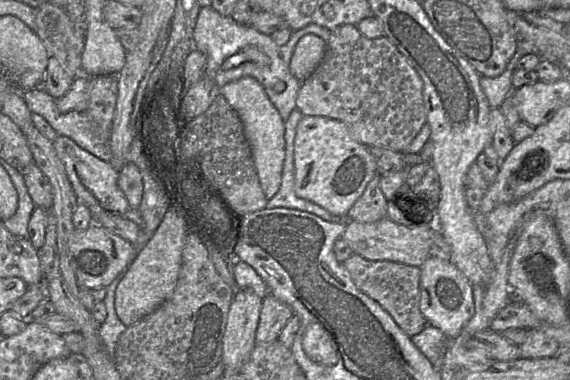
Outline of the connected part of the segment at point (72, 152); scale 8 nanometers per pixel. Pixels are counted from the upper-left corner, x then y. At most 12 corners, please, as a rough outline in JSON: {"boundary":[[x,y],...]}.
{"boundary":[[67,136],[52,143],[78,204],[101,214],[133,209],[119,172]]}

